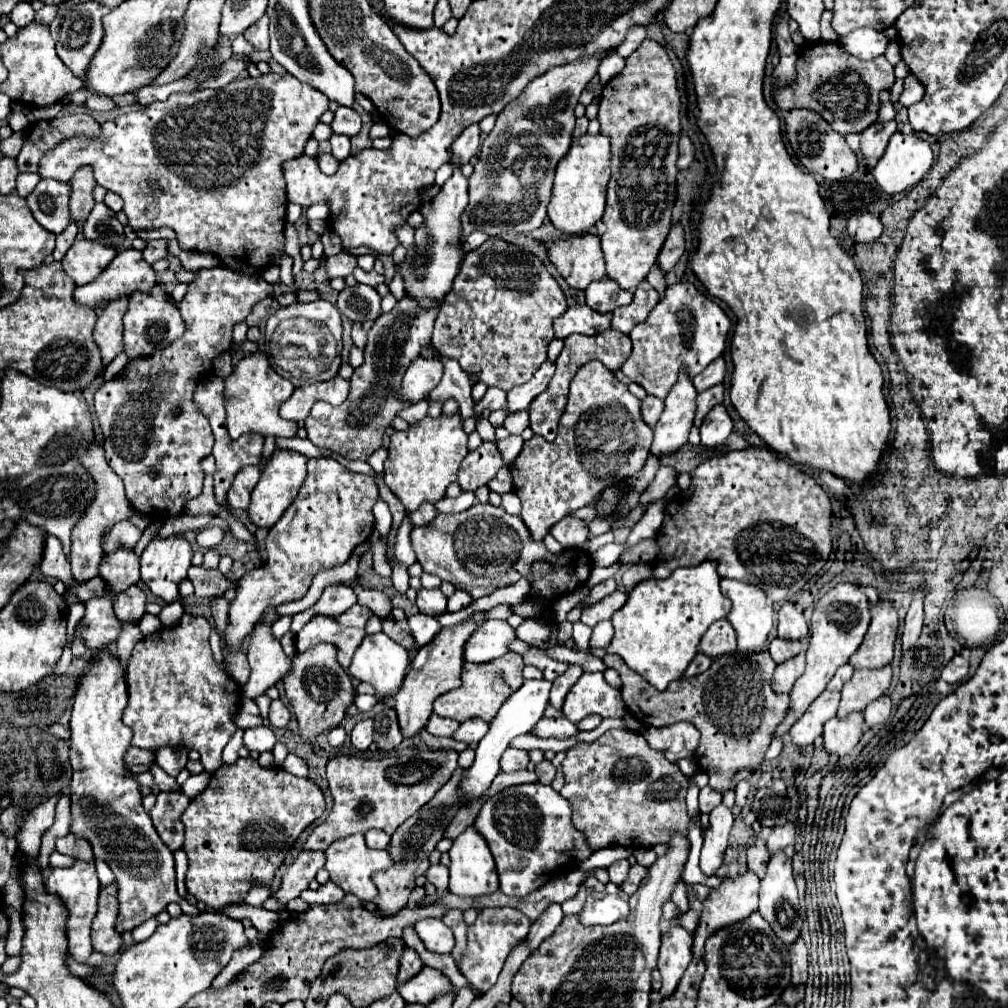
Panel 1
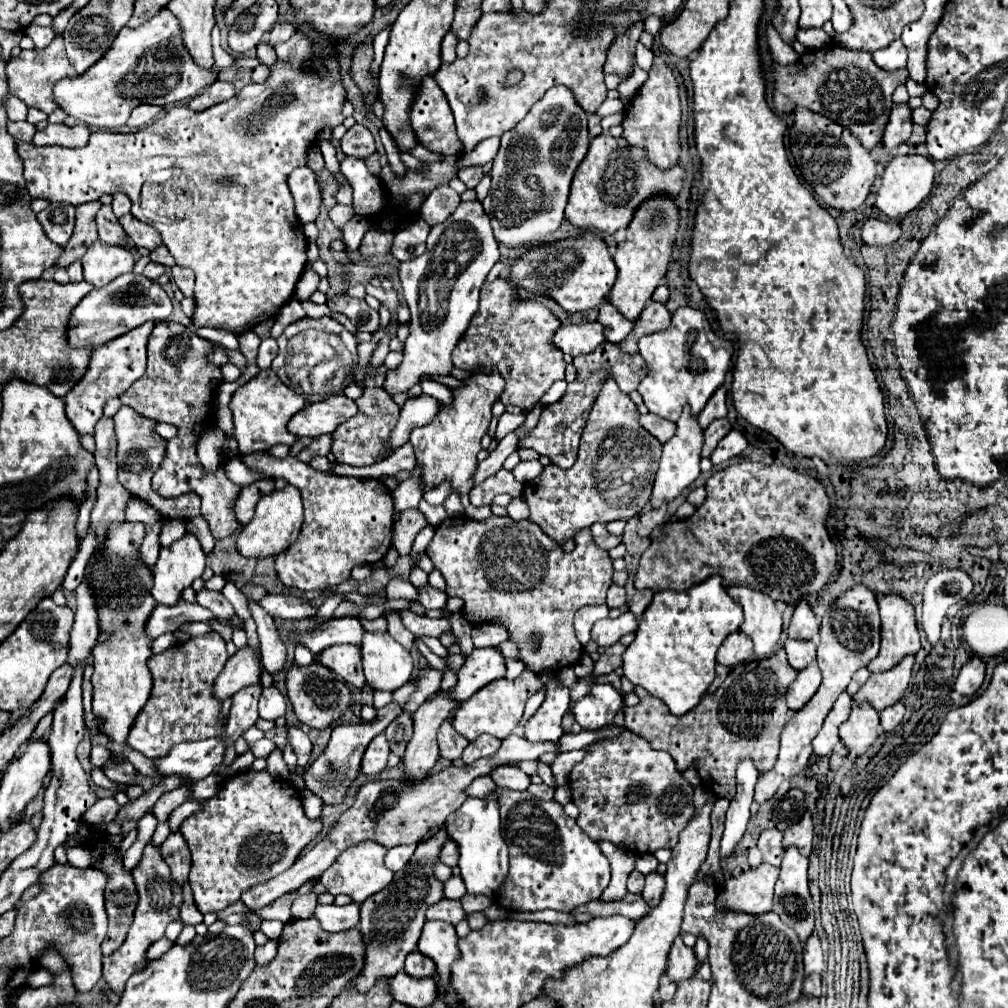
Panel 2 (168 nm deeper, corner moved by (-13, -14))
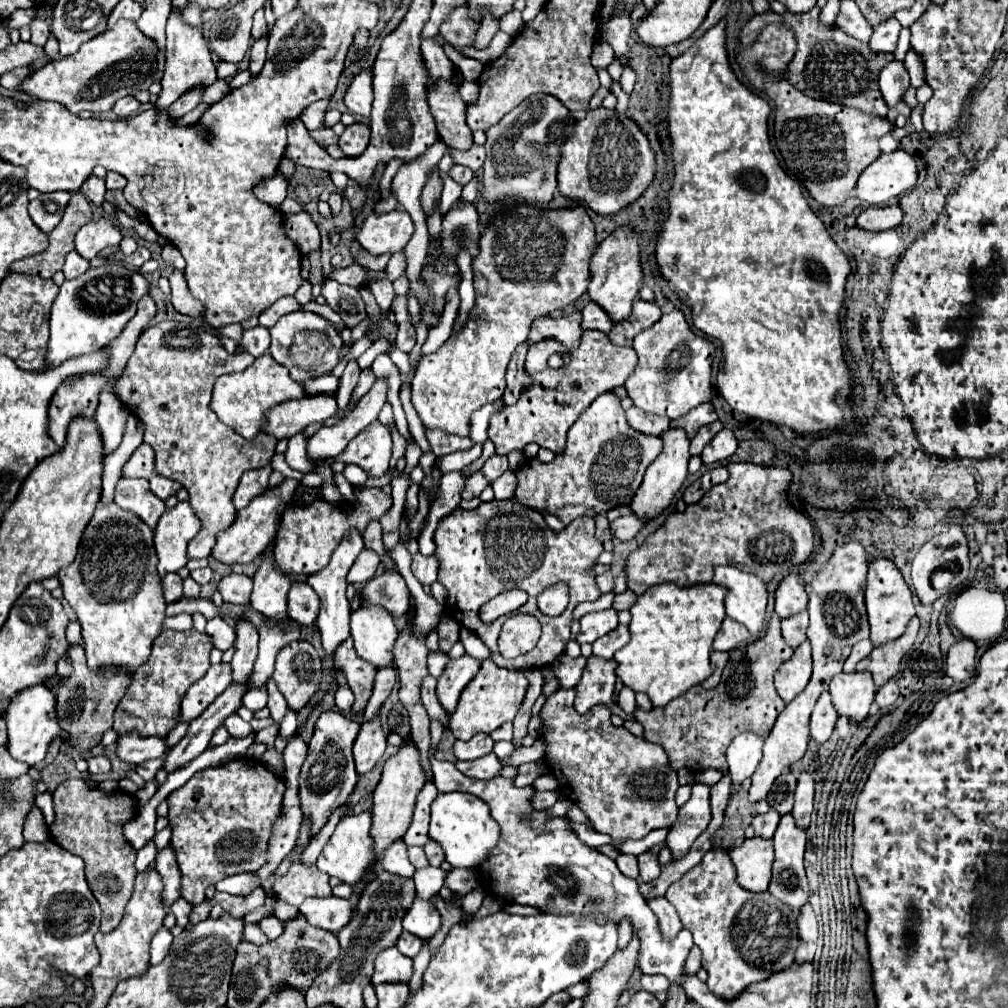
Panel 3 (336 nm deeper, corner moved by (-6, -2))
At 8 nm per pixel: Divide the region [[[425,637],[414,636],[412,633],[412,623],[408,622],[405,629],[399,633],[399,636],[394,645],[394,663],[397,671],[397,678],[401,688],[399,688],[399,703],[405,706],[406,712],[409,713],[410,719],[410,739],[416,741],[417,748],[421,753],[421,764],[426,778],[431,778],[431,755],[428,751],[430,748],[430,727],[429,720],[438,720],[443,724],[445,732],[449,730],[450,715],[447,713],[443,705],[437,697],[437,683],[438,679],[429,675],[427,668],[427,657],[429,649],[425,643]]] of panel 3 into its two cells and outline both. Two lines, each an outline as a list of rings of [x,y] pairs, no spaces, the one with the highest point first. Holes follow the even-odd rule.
[[[408,622],[405,629],[399,633],[399,636],[394,645],[394,663],[395,669],[397,671],[397,678],[401,688],[399,688],[399,703],[405,706],[406,712],[409,713],[410,719],[410,739],[416,741],[417,748],[421,753],[421,764],[426,778],[431,778],[431,765],[430,759],[431,755],[428,751],[430,748],[430,727],[429,727],[429,716],[425,707],[421,703],[421,684],[423,679],[429,675],[429,670],[427,668],[427,657],[429,649],[425,643],[425,637],[414,636],[412,633],[412,623]]]
[[[427,675],[423,679],[421,684],[421,703],[425,707],[430,720],[438,720],[443,724],[446,732],[449,730],[450,715],[438,700],[436,691],[437,683],[438,679],[433,678],[431,675]]]

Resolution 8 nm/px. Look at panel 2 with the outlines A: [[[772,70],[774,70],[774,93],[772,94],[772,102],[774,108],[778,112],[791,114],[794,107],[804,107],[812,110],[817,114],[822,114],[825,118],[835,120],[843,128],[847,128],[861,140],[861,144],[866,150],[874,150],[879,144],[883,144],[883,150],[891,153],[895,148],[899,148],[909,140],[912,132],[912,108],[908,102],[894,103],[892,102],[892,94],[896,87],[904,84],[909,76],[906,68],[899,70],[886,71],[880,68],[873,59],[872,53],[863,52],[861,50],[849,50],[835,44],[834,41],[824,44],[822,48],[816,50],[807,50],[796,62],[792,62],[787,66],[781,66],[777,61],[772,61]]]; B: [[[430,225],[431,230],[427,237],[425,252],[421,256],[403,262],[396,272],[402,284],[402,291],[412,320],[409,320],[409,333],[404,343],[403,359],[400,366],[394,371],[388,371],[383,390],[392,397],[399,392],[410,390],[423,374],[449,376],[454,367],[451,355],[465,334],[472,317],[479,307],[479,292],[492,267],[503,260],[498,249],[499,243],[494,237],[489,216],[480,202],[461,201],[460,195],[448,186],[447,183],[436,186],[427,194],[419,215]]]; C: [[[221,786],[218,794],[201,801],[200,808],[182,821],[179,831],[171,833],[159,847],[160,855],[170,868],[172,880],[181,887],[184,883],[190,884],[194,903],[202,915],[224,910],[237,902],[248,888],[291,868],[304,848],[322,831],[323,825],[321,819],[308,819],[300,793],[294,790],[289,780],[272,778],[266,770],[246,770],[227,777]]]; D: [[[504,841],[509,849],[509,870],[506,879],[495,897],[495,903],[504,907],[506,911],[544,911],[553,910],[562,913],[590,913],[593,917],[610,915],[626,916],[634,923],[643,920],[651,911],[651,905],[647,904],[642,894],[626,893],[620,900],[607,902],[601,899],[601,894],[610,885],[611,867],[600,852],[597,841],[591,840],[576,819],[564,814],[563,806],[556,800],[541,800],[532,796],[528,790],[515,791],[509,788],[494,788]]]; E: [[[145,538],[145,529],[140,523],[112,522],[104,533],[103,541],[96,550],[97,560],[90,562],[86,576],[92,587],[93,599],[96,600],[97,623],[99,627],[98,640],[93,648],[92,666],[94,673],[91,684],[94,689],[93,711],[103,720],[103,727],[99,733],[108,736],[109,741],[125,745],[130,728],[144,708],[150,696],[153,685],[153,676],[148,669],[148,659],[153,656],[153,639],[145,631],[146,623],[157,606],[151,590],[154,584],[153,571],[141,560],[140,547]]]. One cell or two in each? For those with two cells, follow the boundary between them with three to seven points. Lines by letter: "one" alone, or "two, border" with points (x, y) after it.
A: two, border (893, 104), (890, 108), (881, 142)
B: two, border (460, 200), (444, 221), (431, 227)
C: two, border (179, 830), (190, 853), (190, 868), (187, 882)
D: two, border (600, 899), (598, 898), (579, 905), (573, 912)
E: one

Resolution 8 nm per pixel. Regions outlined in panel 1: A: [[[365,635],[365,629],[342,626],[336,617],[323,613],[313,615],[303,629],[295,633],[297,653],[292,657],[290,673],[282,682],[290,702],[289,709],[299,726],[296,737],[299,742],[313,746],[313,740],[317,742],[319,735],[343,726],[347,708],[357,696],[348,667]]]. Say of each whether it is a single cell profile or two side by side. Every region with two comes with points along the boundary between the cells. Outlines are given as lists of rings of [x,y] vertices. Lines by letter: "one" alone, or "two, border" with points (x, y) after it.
A: two, border (297, 653), (308, 649), (316, 643), (330, 643), (335, 649), (338, 663), (347, 671)

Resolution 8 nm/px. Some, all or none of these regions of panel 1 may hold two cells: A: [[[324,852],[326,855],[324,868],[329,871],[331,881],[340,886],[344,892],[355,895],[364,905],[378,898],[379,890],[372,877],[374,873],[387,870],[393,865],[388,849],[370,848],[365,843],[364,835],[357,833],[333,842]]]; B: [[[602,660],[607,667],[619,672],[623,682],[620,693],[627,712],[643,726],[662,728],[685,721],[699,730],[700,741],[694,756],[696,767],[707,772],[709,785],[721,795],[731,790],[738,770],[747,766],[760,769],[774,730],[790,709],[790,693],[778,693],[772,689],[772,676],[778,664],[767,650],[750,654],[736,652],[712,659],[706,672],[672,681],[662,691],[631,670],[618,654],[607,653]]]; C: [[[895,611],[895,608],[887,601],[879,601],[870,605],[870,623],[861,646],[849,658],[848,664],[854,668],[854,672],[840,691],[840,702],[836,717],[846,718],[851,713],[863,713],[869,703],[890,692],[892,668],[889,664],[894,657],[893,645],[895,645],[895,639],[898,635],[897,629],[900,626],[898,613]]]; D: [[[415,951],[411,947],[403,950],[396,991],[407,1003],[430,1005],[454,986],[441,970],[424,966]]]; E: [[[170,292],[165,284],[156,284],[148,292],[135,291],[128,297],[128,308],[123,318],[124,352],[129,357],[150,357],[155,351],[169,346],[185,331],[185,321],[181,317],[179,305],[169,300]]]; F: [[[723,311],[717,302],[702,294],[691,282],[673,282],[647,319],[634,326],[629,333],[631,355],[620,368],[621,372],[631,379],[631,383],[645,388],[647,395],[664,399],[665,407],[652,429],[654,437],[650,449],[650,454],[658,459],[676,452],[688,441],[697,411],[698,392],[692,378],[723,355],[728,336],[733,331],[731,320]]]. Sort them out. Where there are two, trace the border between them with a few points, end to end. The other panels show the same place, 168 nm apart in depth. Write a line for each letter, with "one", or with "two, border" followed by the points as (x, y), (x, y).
A: one
B: one
C: two, border (888, 665), (877, 669), (864, 668), (854, 670)
D: two, border (423, 965), (409, 980), (398, 985)
E: one
F: two, border (691, 379), (684, 366), (677, 373), (674, 383), (664, 399)

